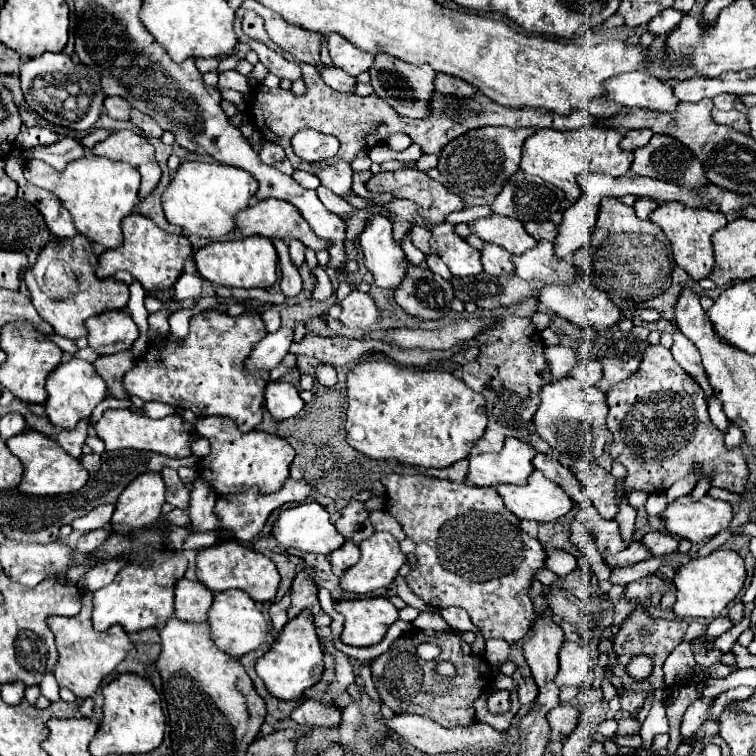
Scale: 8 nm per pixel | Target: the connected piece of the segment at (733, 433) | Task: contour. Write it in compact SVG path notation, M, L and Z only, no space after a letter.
M730 422L730 424L728 424L728 430L726 430L726 444L728 444L728 448L738 446L740 440L742 440L742 428Z

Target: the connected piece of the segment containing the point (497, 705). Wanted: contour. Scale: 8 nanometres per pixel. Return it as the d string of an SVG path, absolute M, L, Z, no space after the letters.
M496 690L488 696L490 714L506 714L510 710L510 694L508 690Z

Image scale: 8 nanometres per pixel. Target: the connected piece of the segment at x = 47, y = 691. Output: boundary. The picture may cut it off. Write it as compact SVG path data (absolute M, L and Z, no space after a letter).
M44 674L43 680L40 683L40 691L43 696L48 698L51 702L60 699L60 687L53 674Z

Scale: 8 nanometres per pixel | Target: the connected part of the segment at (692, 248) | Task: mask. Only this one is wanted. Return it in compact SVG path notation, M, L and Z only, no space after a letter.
M664 202L660 204L650 220L662 228L662 232L666 234L666 238L672 244L672 252L674 252L674 262L684 268L694 280L702 280L706 278L712 268L714 268L714 252L712 252L712 242L710 236L724 228L728 224L726 216L722 212L712 212L712 210L698 210L698 208L690 208L686 204L680 202Z

